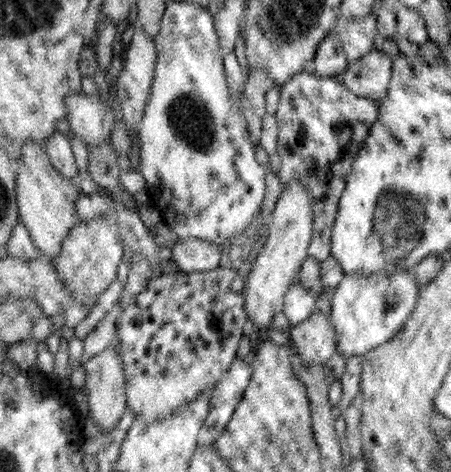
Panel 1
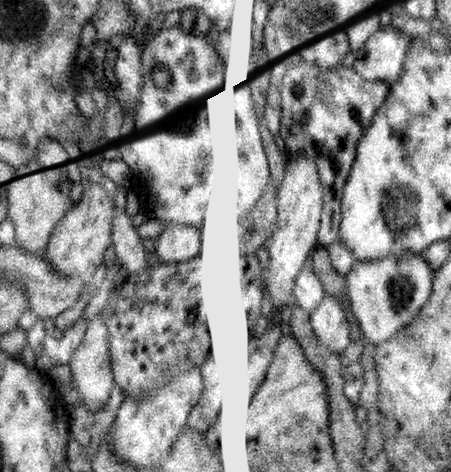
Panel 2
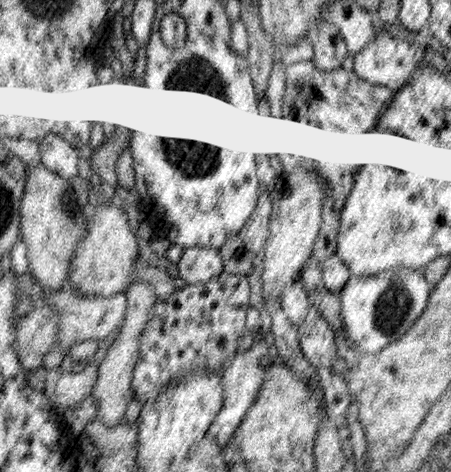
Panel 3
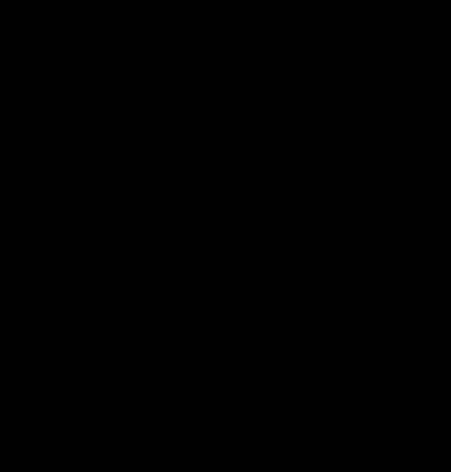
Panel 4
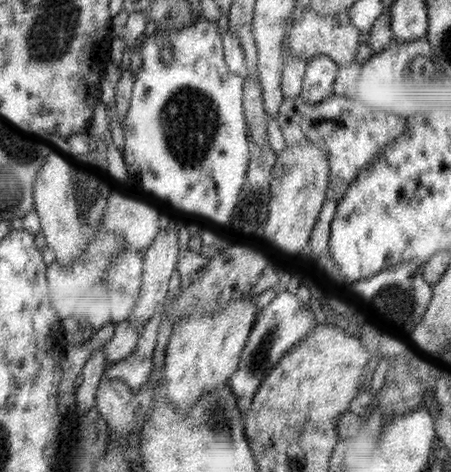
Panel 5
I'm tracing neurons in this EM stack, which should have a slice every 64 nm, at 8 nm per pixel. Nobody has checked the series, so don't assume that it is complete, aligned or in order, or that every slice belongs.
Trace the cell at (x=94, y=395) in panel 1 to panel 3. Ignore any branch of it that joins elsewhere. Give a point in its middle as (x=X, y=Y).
(x=114, y=389)

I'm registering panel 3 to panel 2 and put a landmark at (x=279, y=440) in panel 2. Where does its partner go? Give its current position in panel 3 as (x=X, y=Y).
(x=267, y=463)

